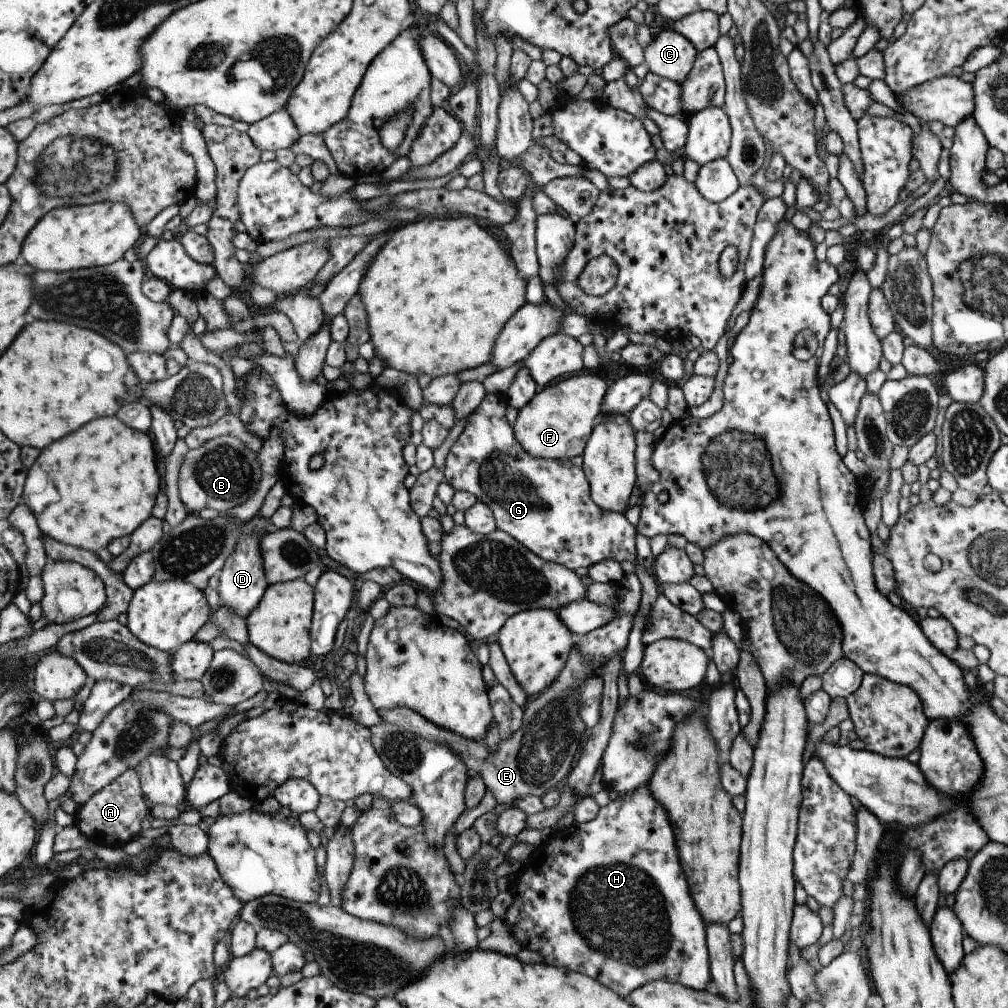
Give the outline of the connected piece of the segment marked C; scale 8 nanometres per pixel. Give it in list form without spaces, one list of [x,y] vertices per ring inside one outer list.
[[[664,30],[642,50],[648,72],[682,83],[693,66],[697,51],[678,32]]]

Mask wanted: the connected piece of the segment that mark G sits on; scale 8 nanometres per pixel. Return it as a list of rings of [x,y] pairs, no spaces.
[[[499,394],[484,395],[477,408],[466,416],[465,425],[455,440],[444,462],[444,482],[453,490],[467,491],[477,501],[486,504],[492,512],[496,528],[506,532],[529,552],[547,562],[563,565],[569,570],[590,567],[602,560],[636,560],[635,535],[624,513],[599,508],[590,497],[588,482],[581,467],[574,466],[569,459],[544,459],[527,454],[515,440],[512,426],[506,419],[507,404]]]

